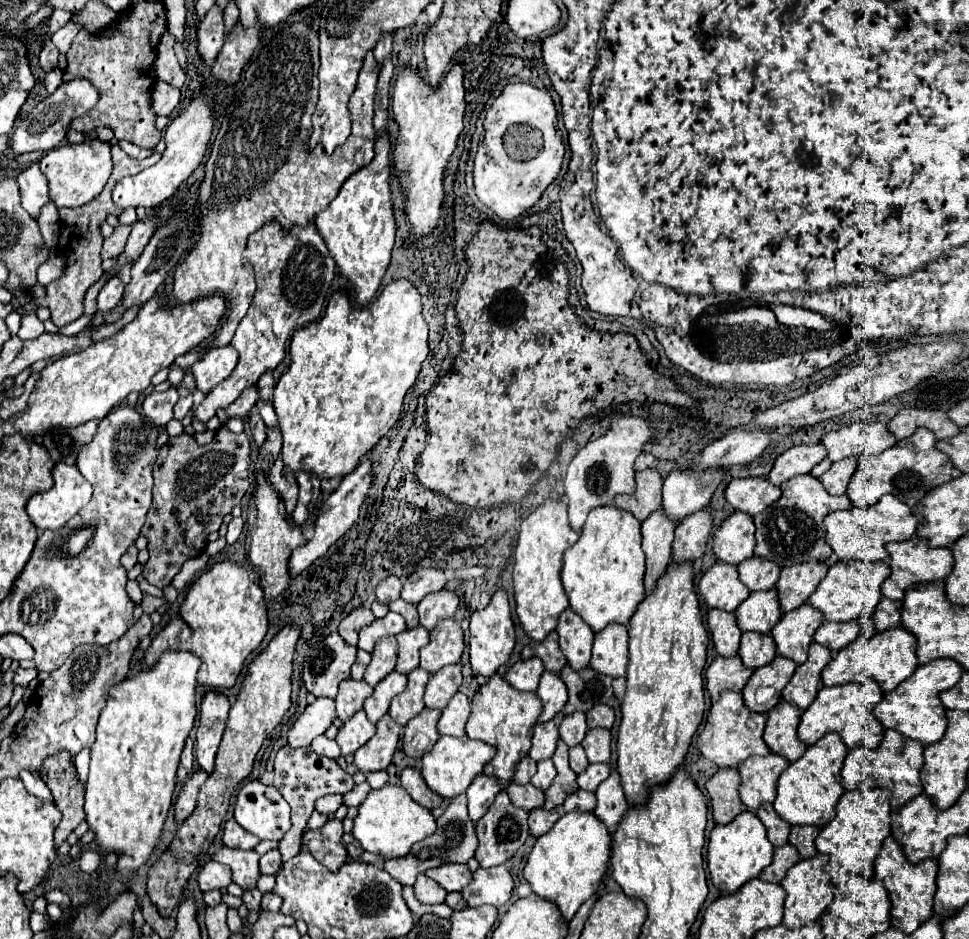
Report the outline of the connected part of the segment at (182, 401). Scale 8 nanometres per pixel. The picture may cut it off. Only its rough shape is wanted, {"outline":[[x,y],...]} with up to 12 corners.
{"outline":[[193,394],[179,398],[175,404],[175,418],[185,418],[193,406]]}

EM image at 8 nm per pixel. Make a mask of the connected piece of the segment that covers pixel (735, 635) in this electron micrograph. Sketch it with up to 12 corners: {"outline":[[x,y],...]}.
{"outline":[[709,610],[707,626],[717,654],[739,650],[735,614]]}

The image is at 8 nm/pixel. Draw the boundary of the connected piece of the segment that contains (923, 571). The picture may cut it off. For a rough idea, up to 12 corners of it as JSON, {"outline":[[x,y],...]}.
{"outline":[[919,536],[887,546],[891,574],[881,594],[901,600],[911,584],[943,580],[949,548]]}

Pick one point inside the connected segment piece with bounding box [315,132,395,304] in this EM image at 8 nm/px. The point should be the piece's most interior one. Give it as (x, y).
(359, 225)

